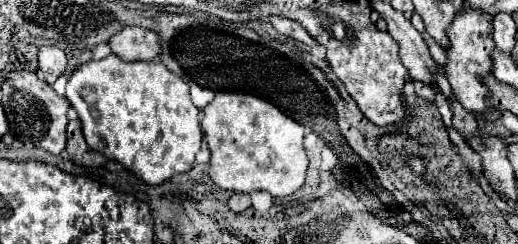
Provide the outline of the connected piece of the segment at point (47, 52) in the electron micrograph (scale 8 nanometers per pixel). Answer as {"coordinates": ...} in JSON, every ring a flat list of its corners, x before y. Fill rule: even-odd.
{"coordinates":[[43,47,39,51,39,73,49,85,53,85,55,79,65,73,65,65,67,57,59,47]]}

